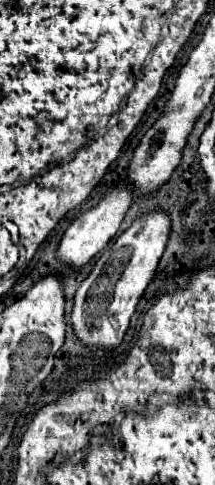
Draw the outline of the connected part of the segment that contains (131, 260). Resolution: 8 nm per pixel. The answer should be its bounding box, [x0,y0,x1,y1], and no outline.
[72,210,172,348]

